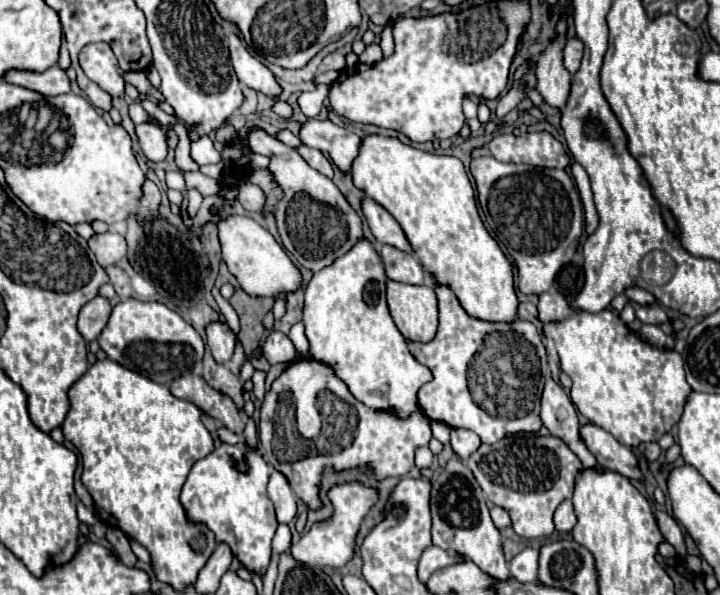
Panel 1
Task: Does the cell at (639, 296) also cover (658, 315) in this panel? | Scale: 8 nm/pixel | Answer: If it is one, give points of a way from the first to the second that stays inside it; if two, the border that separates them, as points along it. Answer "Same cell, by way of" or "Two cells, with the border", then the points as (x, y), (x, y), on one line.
Two cells, with the border (631, 302), (637, 303), (637, 305), (642, 305), (643, 307), (658, 304)

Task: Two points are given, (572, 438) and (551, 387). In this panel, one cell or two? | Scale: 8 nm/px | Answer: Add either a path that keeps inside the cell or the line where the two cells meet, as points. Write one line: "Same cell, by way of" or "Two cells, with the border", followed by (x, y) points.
Same cell, by way of (570, 417)

